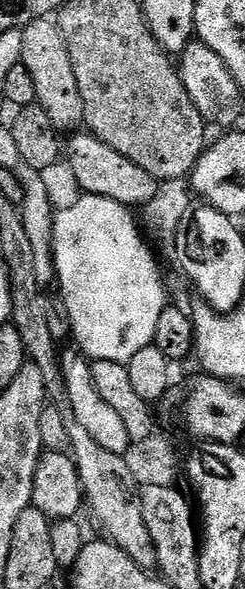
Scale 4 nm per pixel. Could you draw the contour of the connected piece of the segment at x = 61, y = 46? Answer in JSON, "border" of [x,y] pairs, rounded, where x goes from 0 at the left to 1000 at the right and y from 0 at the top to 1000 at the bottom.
{"border":[[[212,29],[151,31],[86,51],[86,59],[94,61],[86,112],[135,138],[135,153],[151,158],[143,173],[200,192],[204,204],[216,205],[216,214],[237,224],[261,221],[298,224],[343,216],[339,163],[306,136],[306,115],[290,109],[282,83],[245,44]]]}

